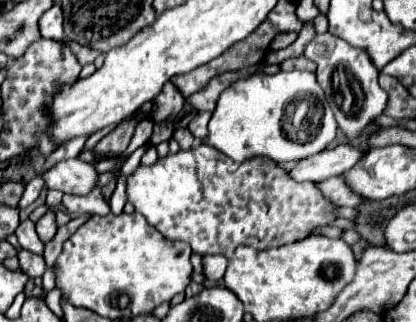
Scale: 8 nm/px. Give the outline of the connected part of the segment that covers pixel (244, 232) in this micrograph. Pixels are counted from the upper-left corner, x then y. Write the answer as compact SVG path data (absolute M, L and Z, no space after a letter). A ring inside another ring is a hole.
M205 141L189 151L157 159L153 165L139 165L127 177L127 201L133 203L133 207L141 211L163 237L187 241L193 253L199 255L223 253L229 257L239 245L249 245L251 249L281 247L305 239L315 227L327 225L333 219L333 207L315 183L297 183L289 179L281 167L263 157L247 159L233 169L233 161Z

